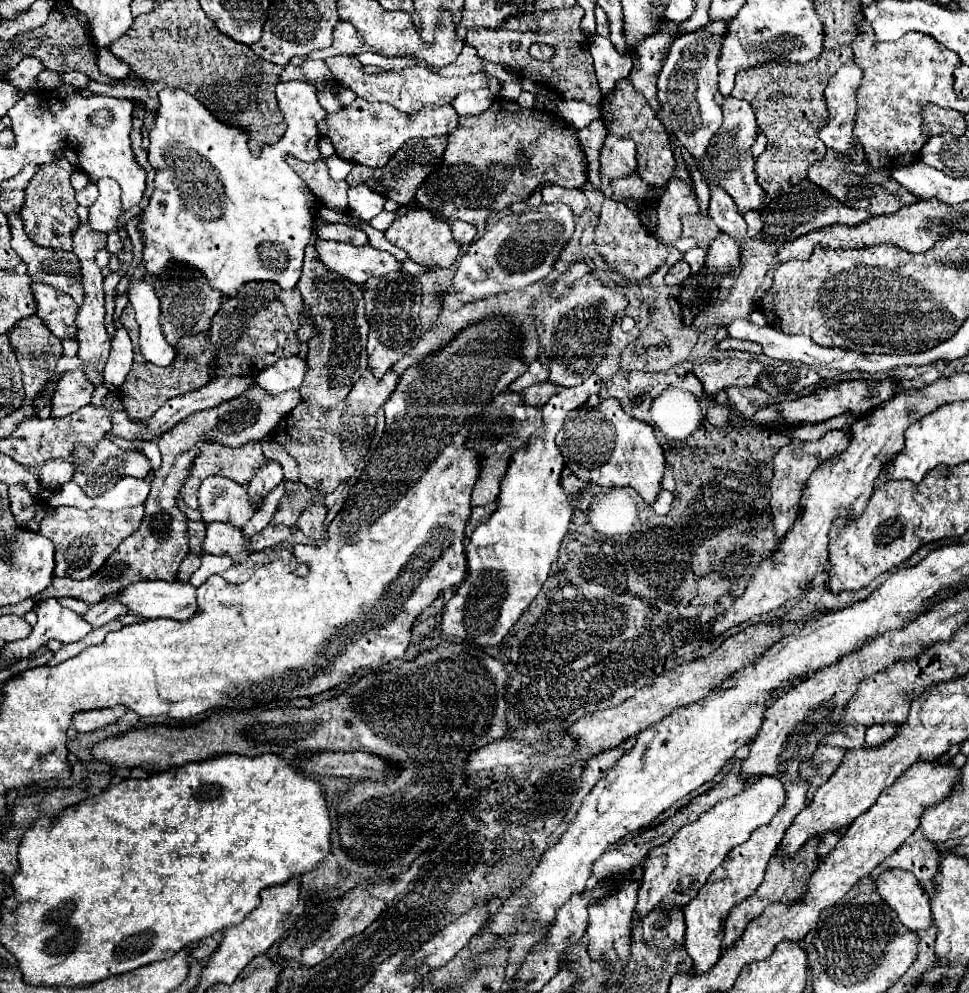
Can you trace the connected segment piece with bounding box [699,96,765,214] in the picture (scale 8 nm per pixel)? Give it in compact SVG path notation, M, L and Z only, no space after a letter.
M727 96L721 104L723 108L723 124L717 132L717 136L711 138L711 144L707 148L705 160L699 162L699 170L703 174L703 180L711 186L723 188L733 202L737 204L741 214L747 214L751 210L761 210L765 206L765 192L759 188L753 172L753 156L751 156L751 146L757 138L757 124L755 124L755 114L751 106L745 100L737 100L733 96Z

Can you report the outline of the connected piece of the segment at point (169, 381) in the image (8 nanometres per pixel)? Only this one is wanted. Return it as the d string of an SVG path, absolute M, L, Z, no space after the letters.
M127 306L127 308L123 310L123 314L121 314L121 324L123 324L125 330L129 332L131 342L133 342L133 350L135 350L133 370L129 372L129 376L125 378L125 382L117 388L117 396L119 396L119 400L123 402L129 420L133 420L133 422L145 422L145 420L151 418L167 400L171 400L171 398L175 398L175 396L181 396L181 394L185 394L185 392L203 388L205 384L211 382L213 370L215 370L215 366L217 366L217 362L215 362L217 350L215 350L215 344L211 344L207 332L199 332L199 334L193 334L193 336L183 336L183 338L179 338L177 346L175 346L175 360L173 360L173 364L169 364L169 366L165 366L165 368L151 368L151 364L147 364L147 362L143 360L143 356L141 356L141 352L139 352L139 346L137 346L139 324L137 324L137 320L135 320L135 312L133 312L131 306Z

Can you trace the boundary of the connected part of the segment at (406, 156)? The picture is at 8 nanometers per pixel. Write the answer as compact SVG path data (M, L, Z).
M435 136L435 138L413 138L409 142L403 144L403 148L397 150L397 154L391 158L391 168L369 168L369 166L353 166L353 170L347 176L349 186L359 186L359 184L367 184L371 190L379 192L385 198L395 200L401 206L407 206L413 202L413 194L415 188L419 188L419 184L431 174L431 170L435 170L441 164L443 158L443 150L447 144L447 136Z

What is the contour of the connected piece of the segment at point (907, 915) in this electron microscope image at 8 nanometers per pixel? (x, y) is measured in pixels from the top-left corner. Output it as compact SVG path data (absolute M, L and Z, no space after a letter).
M891 868L877 876L875 886L881 900L899 914L903 926L907 926L913 932L931 926L933 918L929 896L923 892L915 874Z

